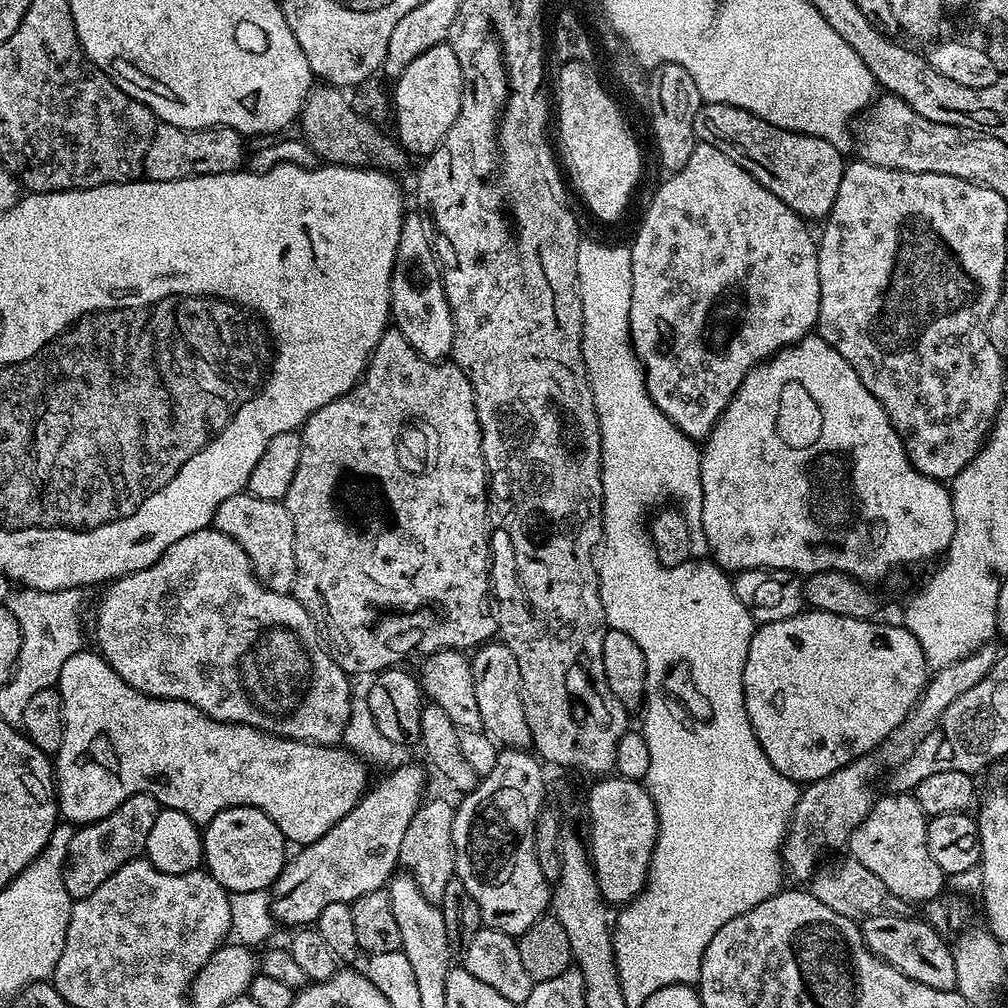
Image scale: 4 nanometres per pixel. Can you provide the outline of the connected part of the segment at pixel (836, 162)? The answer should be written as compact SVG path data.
M707 102L701 103L694 114L694 134L699 143L718 146L726 158L734 158L742 170L766 186L774 198L782 198L782 202L805 221L823 221L834 206L838 186L842 186L846 156L830 146L830 142L782 130L738 106Z

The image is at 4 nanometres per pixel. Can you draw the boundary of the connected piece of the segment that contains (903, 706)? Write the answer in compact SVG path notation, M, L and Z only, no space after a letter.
M805 610L794 618L786 618L782 622L759 625L753 631L744 667L746 714L750 718L750 726L758 738L766 758L770 758L770 766L774 766L774 770L778 770L778 774L786 774L786 778L795 780L801 786L807 786L813 784L815 780L826 778L830 774L834 774L834 770L854 762L860 756L867 756L873 748L879 748L883 740L906 719L912 707L916 705L922 691L920 664L925 663L924 653L920 651L918 638L914 638L914 634L910 634L910 630L905 628L903 623L876 623L875 619L842 618L838 614L830 614L829 612Z

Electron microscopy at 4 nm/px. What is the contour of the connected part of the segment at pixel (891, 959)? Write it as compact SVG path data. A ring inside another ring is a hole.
M904 914L866 917L860 924L860 933L864 945L875 956L882 958L890 966L906 978L914 978L914 982L922 982L922 986L930 986L930 990L943 992L956 991L958 970L954 966L952 944L941 933L937 932L927 919L907 920Z

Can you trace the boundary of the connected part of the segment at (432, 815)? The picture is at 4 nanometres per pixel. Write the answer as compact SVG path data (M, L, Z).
M425 799L420 808L410 818L406 838L402 838L399 867L414 878L418 890L432 904L439 904L442 894L446 894L446 882L454 879L456 855L452 841L452 827L456 813L453 801Z

